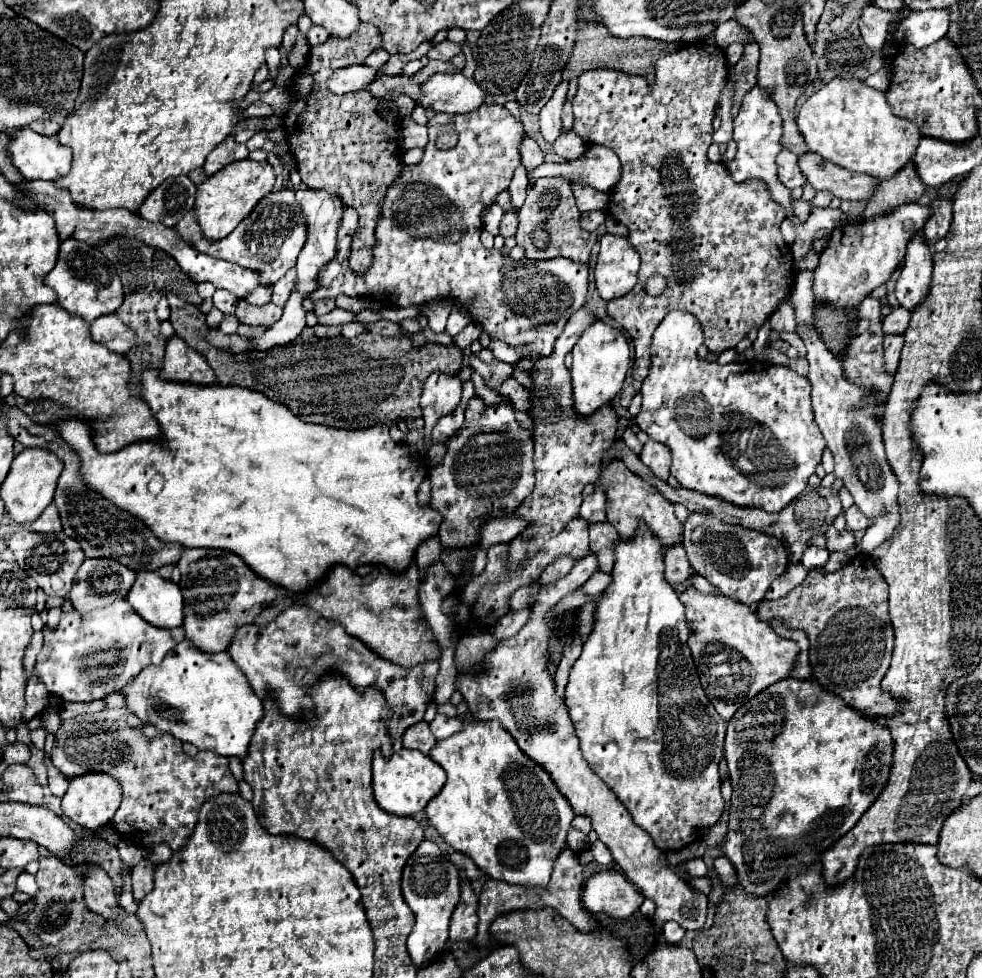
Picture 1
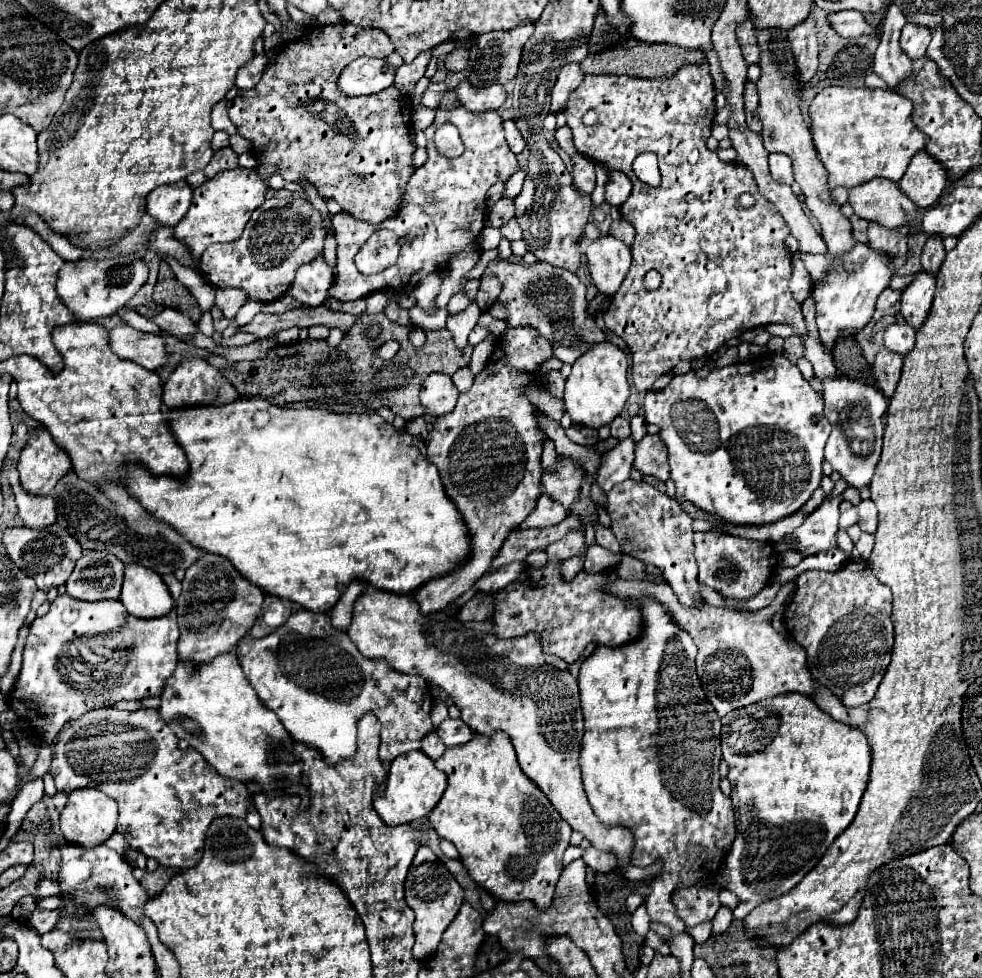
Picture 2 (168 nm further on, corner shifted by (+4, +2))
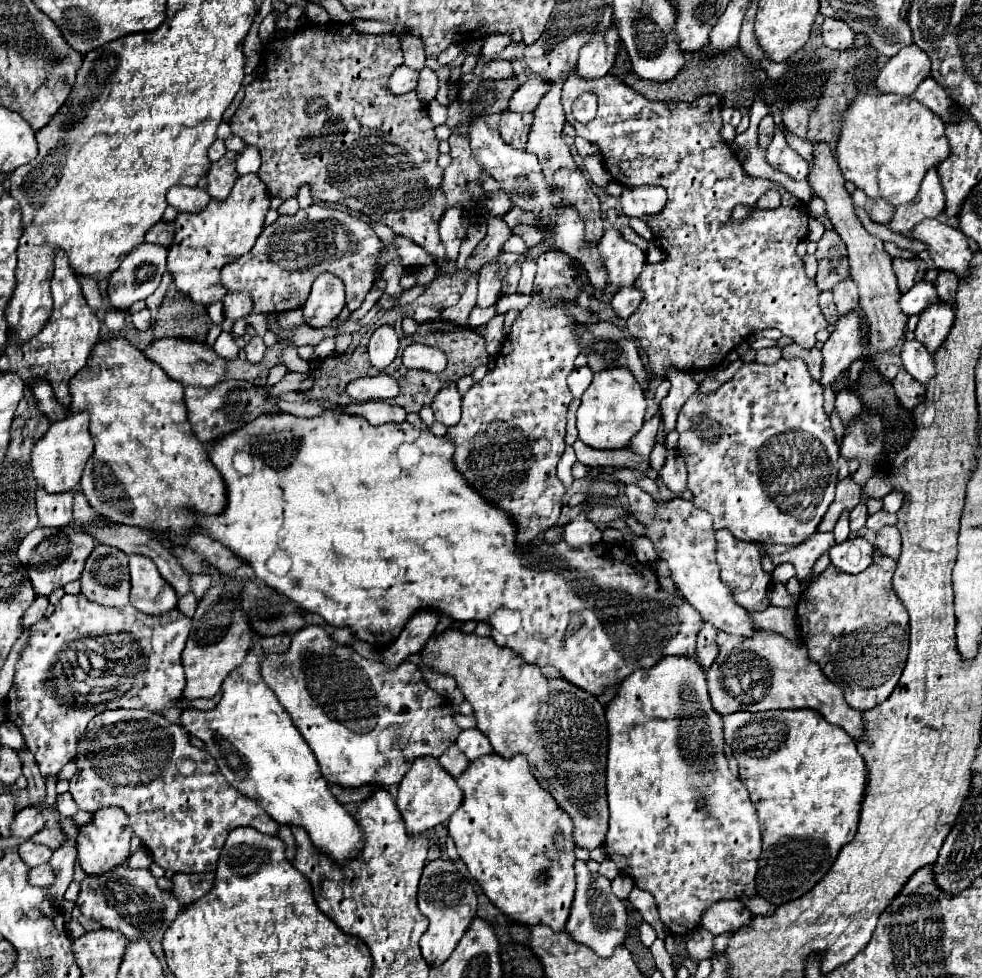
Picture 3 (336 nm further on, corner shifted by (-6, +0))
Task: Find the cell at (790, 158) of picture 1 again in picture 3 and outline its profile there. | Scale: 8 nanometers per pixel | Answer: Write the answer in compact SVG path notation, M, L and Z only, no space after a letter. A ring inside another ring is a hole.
M768 105L771 116L773 116L774 122L776 124L775 134L773 137L773 142L769 144L767 148L767 162L785 172L789 178L793 180L805 180L807 178L807 172L809 172L809 166L807 166L807 160L803 160L793 148L787 146L785 142L785 136L783 136L782 131L782 118L780 111L773 105Z

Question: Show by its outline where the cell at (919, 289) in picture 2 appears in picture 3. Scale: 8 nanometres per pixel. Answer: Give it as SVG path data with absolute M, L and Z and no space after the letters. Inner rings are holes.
M937 300L919 314L919 324L915 328L915 338L933 354L935 348L947 338L953 324L953 306Z

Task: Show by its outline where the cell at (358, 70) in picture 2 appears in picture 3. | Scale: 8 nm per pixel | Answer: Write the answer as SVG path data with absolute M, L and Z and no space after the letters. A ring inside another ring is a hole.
M405 64L397 66L389 78L389 88L393 94L405 94L405 92L411 92L417 88L417 70L411 70L407 68Z

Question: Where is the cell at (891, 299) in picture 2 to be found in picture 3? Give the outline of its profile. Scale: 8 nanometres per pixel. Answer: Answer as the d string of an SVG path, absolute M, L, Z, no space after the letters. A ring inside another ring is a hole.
M919 282L911 290L907 290L907 292L901 294L899 306L901 306L903 312L907 312L907 316L911 316L911 314L923 312L923 308L927 308L929 304L933 304L935 298L937 298L935 286L931 282Z

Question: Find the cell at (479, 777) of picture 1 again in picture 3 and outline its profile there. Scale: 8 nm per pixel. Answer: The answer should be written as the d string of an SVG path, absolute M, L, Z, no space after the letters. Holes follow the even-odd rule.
M495 752L479 756L469 762L461 776L457 776L457 784L463 790L463 802L449 818L447 830L469 874L479 882L487 898L511 920L525 926L547 924L553 930L563 930L575 892L573 824L553 796L539 786L529 770L527 756L515 754L503 758Z

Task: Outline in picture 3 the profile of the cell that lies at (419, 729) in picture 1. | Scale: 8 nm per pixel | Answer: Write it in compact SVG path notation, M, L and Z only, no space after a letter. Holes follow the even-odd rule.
M451 744L439 756L439 762L451 776L459 776L459 772L463 772L463 768L467 768L467 764L469 764L469 760L463 756L463 752L459 752L459 748L455 744Z

